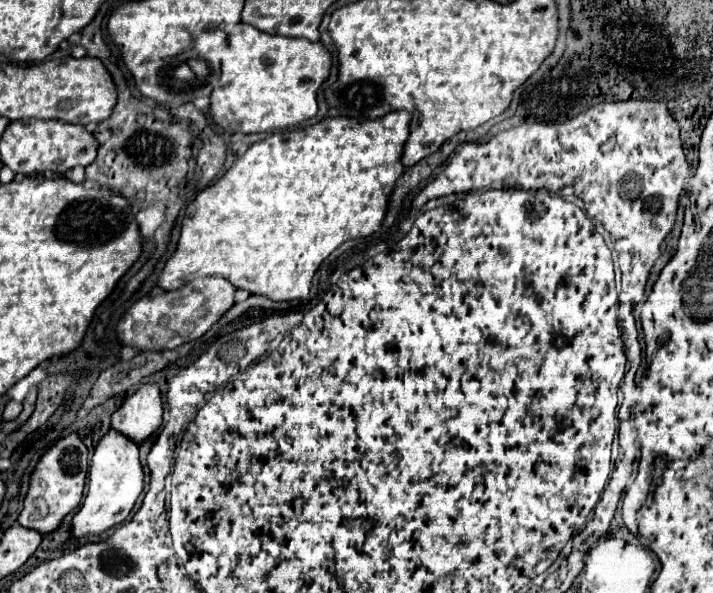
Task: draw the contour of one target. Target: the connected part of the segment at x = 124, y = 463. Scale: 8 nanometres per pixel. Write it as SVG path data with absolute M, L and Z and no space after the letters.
M110 430L104 434L104 438L98 442L90 472L88 472L88 494L84 498L84 506L74 514L72 520L72 536L82 538L88 534L102 534L108 528L124 522L140 496L144 486L144 472L140 464L138 446L132 444L126 436L120 436L116 430Z

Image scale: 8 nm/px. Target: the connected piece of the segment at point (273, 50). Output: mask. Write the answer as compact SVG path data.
M248 24L234 26L230 52L222 58L222 76L212 90L210 116L228 132L268 132L294 126L318 112L318 88L328 80L332 56L322 42L284 38L256 30Z

